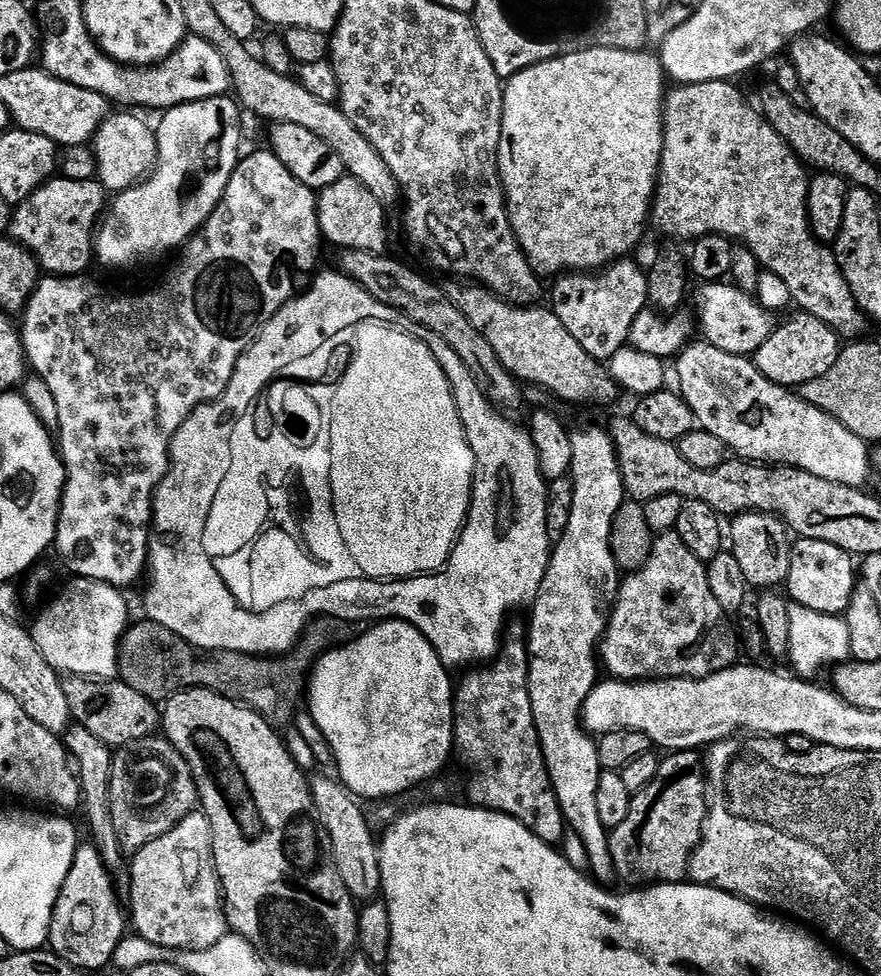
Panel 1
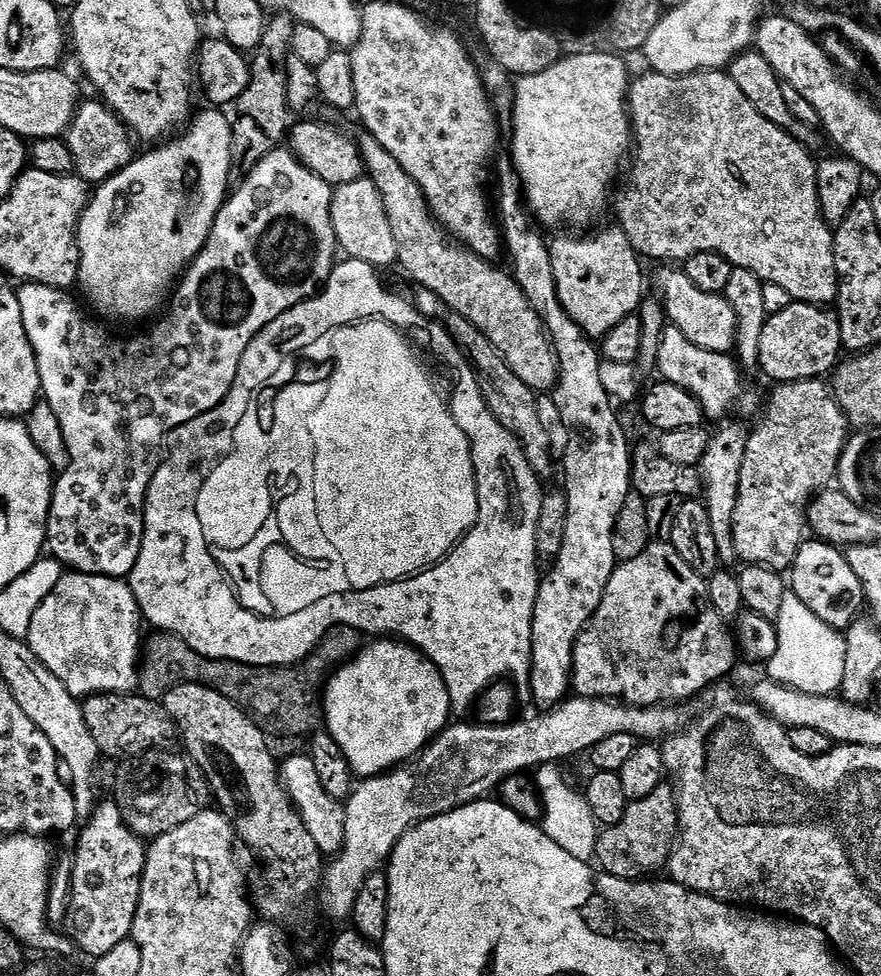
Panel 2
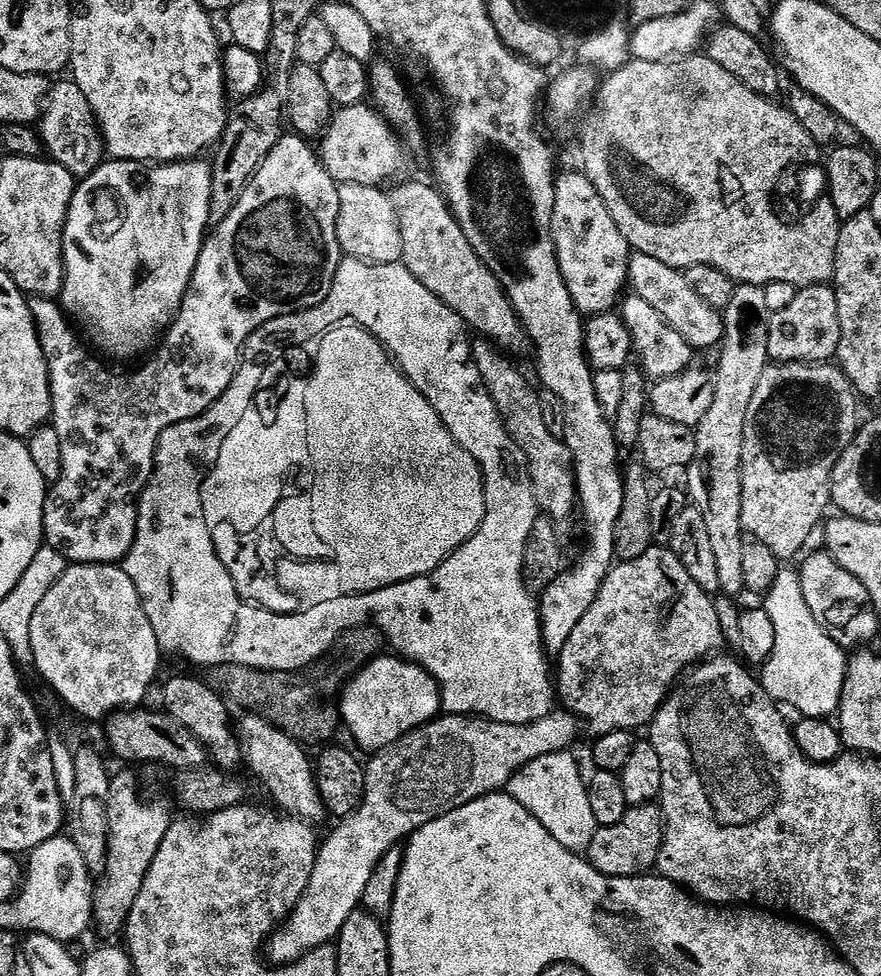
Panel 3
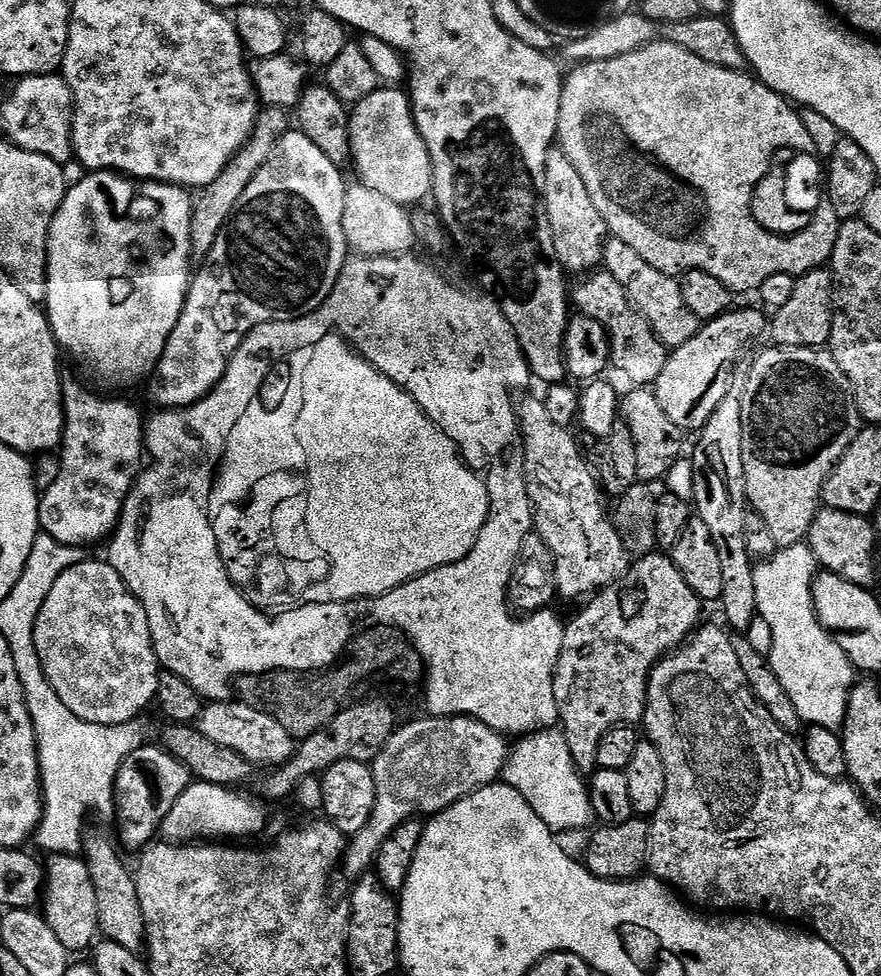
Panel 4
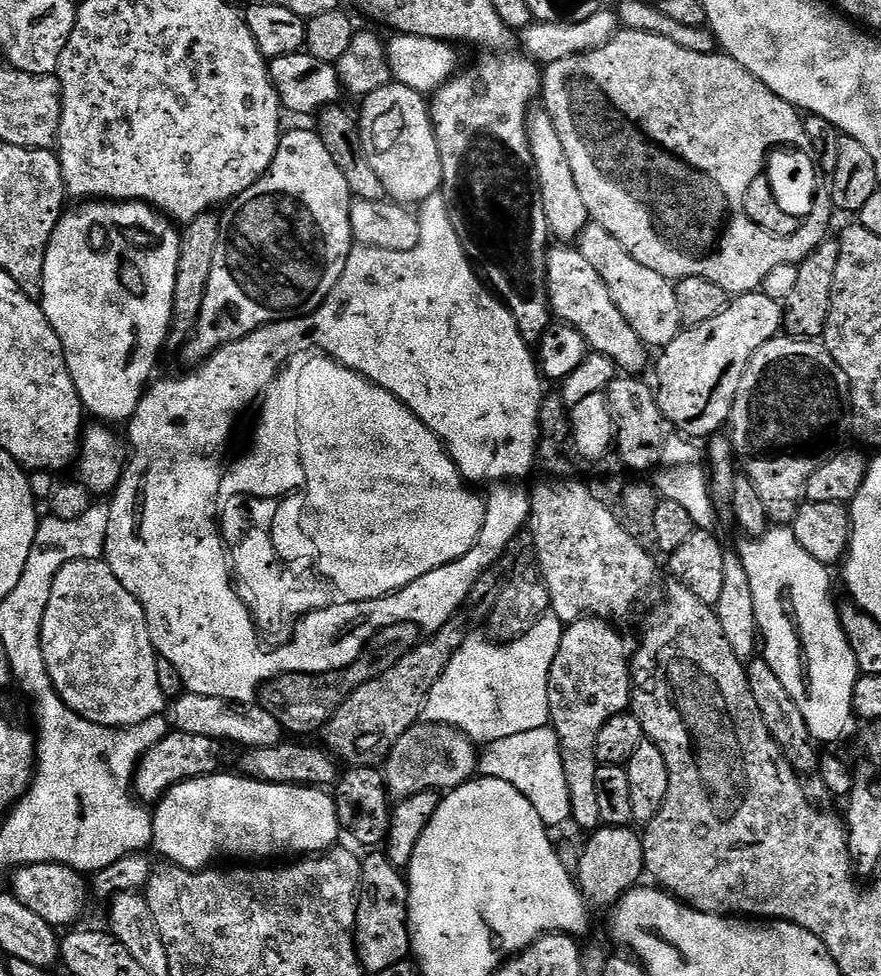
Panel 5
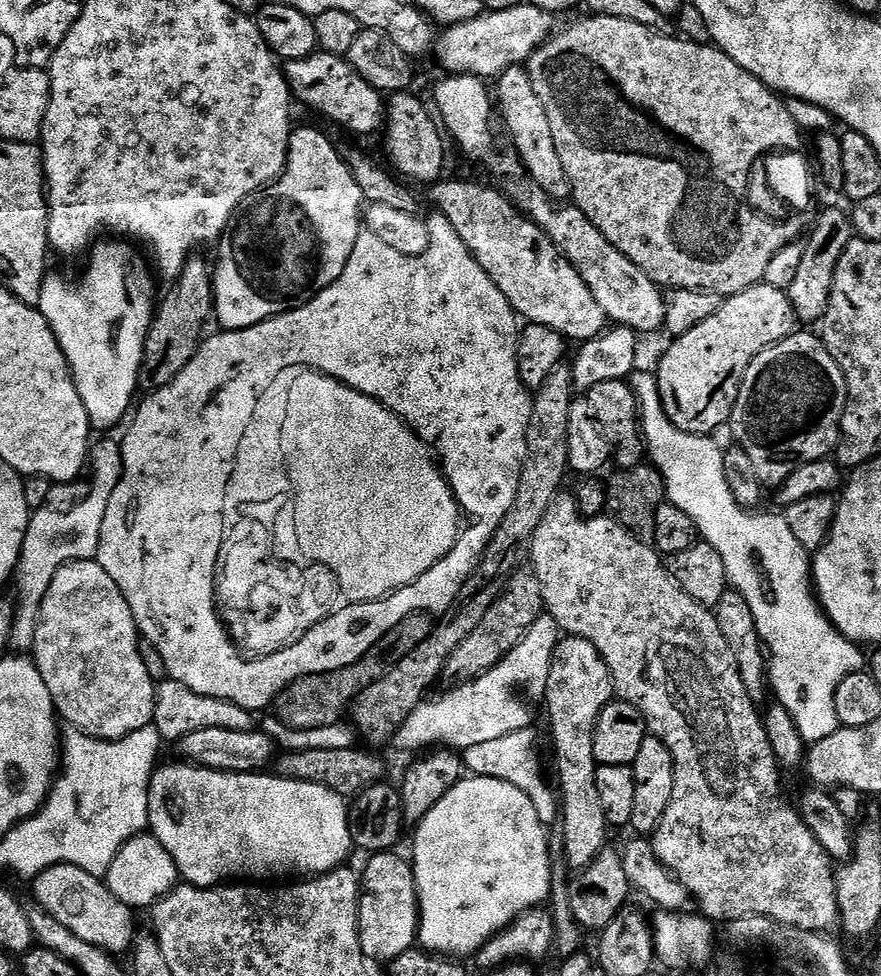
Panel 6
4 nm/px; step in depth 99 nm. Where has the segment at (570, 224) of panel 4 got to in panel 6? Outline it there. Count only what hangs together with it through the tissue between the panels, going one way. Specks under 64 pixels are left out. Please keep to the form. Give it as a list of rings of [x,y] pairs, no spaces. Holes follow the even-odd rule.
[[[527,67],[507,68],[494,84],[494,100],[498,112],[504,115],[504,124],[508,127],[511,147],[520,155],[520,161],[528,171],[528,177],[557,202],[564,202],[572,195],[572,187],[566,178],[566,170],[562,166],[562,158],[558,158],[558,150],[554,146],[554,133],[550,130],[550,118],[546,118],[546,109],[534,90],[534,82],[530,82]]]

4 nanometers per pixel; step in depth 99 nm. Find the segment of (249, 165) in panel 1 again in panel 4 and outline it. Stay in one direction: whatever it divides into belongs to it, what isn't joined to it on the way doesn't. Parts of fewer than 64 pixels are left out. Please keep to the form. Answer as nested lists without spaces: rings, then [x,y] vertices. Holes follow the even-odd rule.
[[[290,130],[280,139],[274,154],[258,170],[254,182],[238,202],[236,212],[218,234],[214,250],[203,257],[188,286],[188,298],[178,318],[178,326],[166,342],[164,357],[156,363],[156,400],[161,409],[185,408],[196,404],[218,386],[226,374],[238,346],[253,330],[270,322],[286,322],[316,312],[330,298],[344,261],[350,255],[342,230],[342,210],[346,206],[348,184],[341,169],[306,134]],[[65,383],[64,443],[58,455],[62,474],[58,474],[58,482],[54,482],[54,486],[43,489],[40,497],[40,527],[43,535],[75,548],[84,548],[99,540],[107,541],[120,522],[124,503],[146,460],[145,413],[140,413],[128,400],[111,400],[80,384]]]

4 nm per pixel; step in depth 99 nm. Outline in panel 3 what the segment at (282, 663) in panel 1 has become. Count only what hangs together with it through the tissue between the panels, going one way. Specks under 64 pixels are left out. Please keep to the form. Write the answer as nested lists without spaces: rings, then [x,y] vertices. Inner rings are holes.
[[[357,627],[350,629],[349,632],[343,632],[336,639],[336,645],[324,655],[323,660],[316,660],[306,668],[299,668],[293,672],[267,672],[264,668],[251,668],[241,664],[223,664],[207,673],[206,682],[224,699],[225,704],[233,709],[241,708],[239,710],[241,713],[257,716],[270,722],[300,744],[324,746],[331,741],[328,739],[335,734],[336,727],[339,729],[342,724],[337,701],[333,698],[339,697],[340,693],[344,691],[344,685],[356,673],[361,672],[370,661],[381,655],[385,648],[385,638],[377,628]]]

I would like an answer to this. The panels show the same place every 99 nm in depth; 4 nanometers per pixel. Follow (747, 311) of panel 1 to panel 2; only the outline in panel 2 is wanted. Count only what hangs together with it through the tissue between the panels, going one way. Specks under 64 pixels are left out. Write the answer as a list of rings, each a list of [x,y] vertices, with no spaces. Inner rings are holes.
[[[664,266],[656,276],[658,295],[664,302],[664,313],[673,328],[682,330],[694,346],[702,346],[702,350],[731,353],[736,346],[736,315],[734,306],[722,294],[706,294],[706,290],[698,290],[690,278],[676,266]]]

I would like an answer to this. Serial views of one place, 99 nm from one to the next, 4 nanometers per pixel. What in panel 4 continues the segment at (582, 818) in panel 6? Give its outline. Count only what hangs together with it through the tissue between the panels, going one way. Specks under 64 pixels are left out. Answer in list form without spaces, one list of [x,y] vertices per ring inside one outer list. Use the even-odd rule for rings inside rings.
[[[649,554],[639,557],[629,567],[627,574],[621,580],[616,580],[610,586],[601,588],[585,604],[588,605],[572,621],[569,619],[564,625],[562,650],[558,654],[556,673],[554,674],[554,702],[558,702],[558,714],[560,715],[559,727],[562,729],[566,738],[566,745],[570,746],[570,753],[573,754],[577,770],[581,774],[591,774],[597,769],[596,759],[598,758],[598,746],[600,745],[601,738],[610,730],[625,726],[636,726],[643,721],[644,711],[648,705],[648,679],[650,678],[650,674],[656,669],[656,663],[659,660],[664,659],[668,653],[677,651],[691,637],[692,633],[696,631],[698,625],[701,623],[700,607],[702,607],[702,601],[700,597],[694,594],[694,590],[690,590],[690,586],[686,586],[686,578],[682,578],[678,566],[674,566],[671,555]]]

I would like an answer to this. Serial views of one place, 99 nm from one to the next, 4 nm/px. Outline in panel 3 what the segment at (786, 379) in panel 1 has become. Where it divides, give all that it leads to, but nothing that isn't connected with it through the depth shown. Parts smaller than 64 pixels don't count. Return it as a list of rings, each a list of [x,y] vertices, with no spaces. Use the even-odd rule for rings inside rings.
[[[826,283],[801,288],[786,310],[772,313],[768,359],[777,364],[826,364],[836,360],[839,341],[840,323],[835,287]]]

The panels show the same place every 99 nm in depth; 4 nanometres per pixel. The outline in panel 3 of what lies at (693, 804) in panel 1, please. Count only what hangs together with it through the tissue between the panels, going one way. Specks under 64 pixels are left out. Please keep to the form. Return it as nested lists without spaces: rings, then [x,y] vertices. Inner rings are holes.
[[[656,804],[629,807],[618,826],[599,827],[590,842],[586,859],[607,876],[642,876],[656,868],[660,847],[664,841],[664,814]]]

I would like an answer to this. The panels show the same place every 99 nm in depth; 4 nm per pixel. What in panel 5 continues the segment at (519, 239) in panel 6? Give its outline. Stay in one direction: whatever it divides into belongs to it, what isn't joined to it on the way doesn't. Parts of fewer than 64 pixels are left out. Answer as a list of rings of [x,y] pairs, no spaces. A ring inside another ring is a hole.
[[[549,247],[546,258],[546,278],[548,279],[548,305],[552,307],[553,317],[559,323],[569,324],[574,330],[578,330],[578,334],[582,334],[582,338],[586,338],[589,349],[613,360],[621,373],[633,378],[639,377],[640,371],[648,364],[649,349],[638,338],[638,334],[634,334],[634,326],[630,326],[630,322],[626,322],[622,310],[618,310],[618,306],[614,306],[614,298],[610,298],[610,289],[607,288],[606,282],[602,282],[598,270],[594,270],[594,266],[590,266],[590,262],[586,262],[586,258],[582,258],[579,247]]]

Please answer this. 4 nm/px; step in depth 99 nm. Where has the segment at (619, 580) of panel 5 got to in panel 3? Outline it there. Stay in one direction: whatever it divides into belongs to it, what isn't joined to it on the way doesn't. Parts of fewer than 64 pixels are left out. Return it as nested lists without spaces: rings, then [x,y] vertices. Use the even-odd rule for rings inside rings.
[[[473,339],[472,361],[478,366],[478,374],[490,398],[494,398],[494,406],[498,406],[498,414],[504,419],[506,430],[518,442],[522,454],[528,460],[528,473],[532,479],[537,509],[549,520],[563,522],[578,512],[576,472],[572,468],[572,455],[563,439],[550,434],[546,427],[537,385],[531,379],[528,381],[508,360],[511,359],[499,351],[492,341]]]

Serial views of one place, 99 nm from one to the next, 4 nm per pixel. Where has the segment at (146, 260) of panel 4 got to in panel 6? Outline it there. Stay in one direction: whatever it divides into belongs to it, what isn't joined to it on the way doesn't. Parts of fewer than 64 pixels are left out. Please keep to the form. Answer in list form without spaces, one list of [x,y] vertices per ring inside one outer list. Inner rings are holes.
[[[120,238],[108,239],[91,249],[88,269],[78,284],[71,284],[55,274],[45,276],[38,305],[62,346],[89,421],[100,434],[111,433],[108,431],[118,427],[120,419],[133,411],[146,338],[158,307],[158,292],[156,296],[149,261],[147,264],[136,253],[133,243]]]

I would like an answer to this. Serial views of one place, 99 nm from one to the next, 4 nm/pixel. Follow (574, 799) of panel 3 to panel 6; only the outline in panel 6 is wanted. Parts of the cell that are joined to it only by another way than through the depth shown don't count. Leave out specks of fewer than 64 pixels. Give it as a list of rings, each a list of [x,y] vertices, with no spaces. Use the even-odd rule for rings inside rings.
[[[524,729],[484,742],[481,745],[465,749],[462,760],[465,769],[471,774],[480,777],[498,778],[499,781],[510,782],[517,786],[534,803],[538,818],[546,826],[550,826],[559,817],[559,799],[555,791],[546,784],[540,770],[540,756],[536,752],[538,738],[535,729]]]

